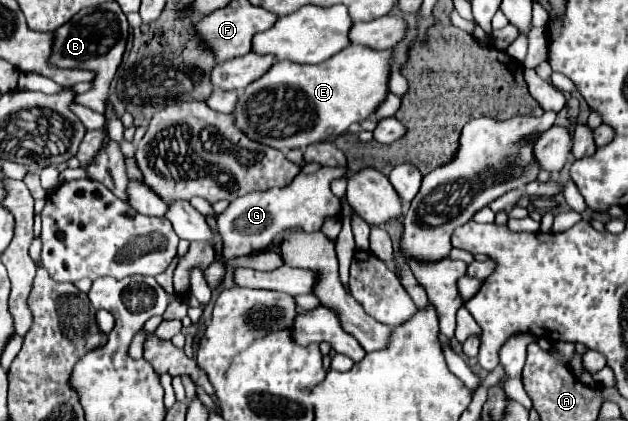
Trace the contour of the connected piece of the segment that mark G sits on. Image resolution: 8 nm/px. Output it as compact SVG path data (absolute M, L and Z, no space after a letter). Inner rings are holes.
M324 166L316 174L298 174L290 186L286 188L272 188L270 192L250 192L246 196L240 196L230 202L230 206L218 214L218 234L222 238L222 260L218 260L218 268L214 272L214 264L204 270L208 284L214 288L214 284L226 274L226 260L232 260L236 256L246 256L264 250L270 246L270 242L288 230L304 230L304 232L316 232L322 226L322 220L326 216L338 216L340 214L340 200L330 192L330 182L334 178L340 178L346 168L328 168Z

